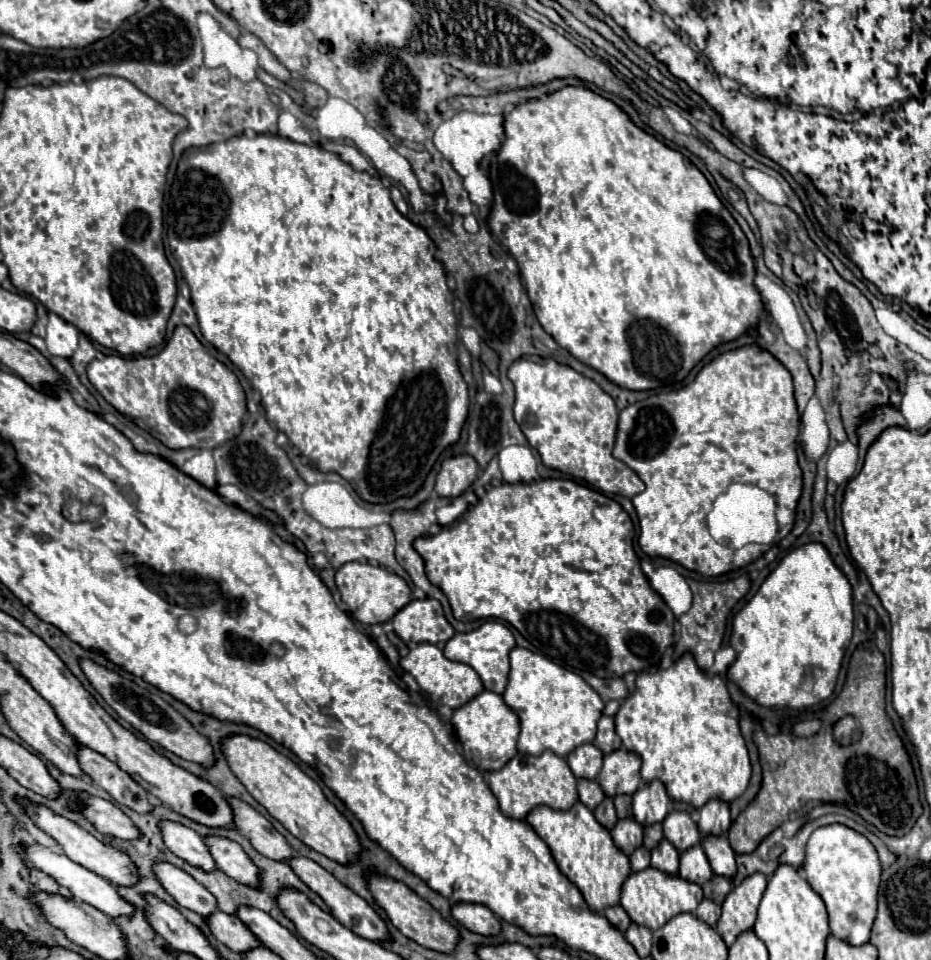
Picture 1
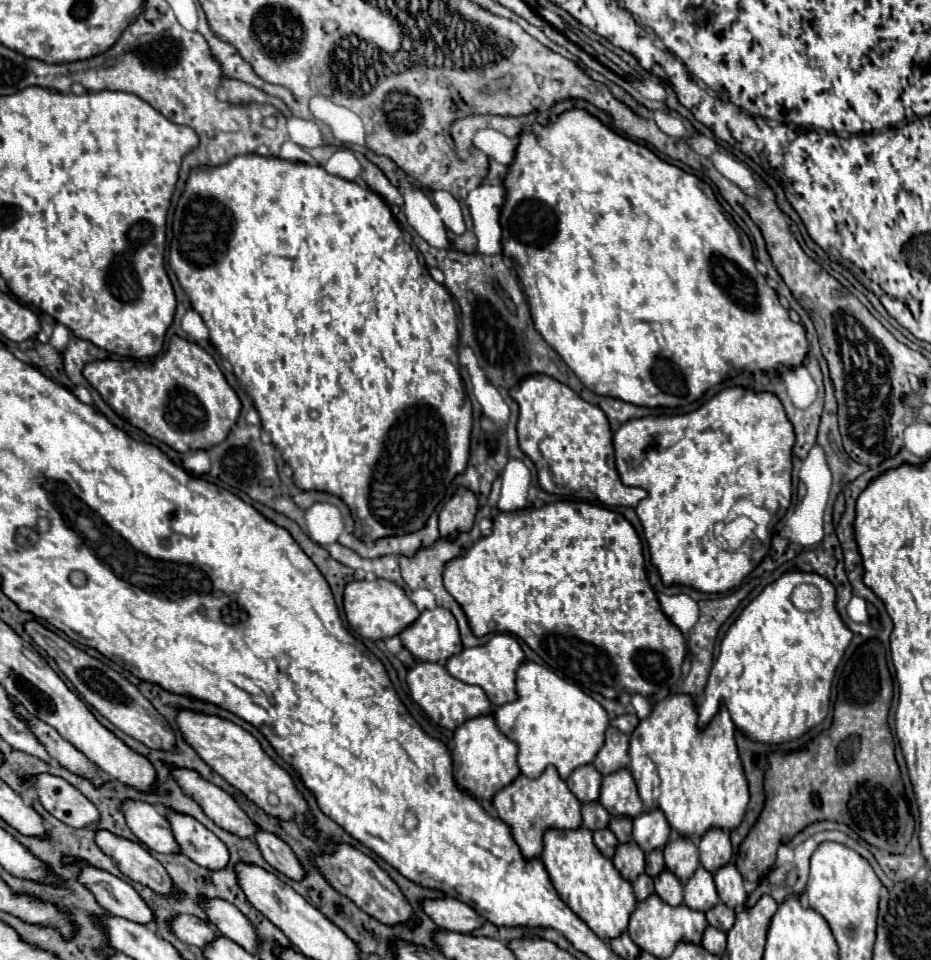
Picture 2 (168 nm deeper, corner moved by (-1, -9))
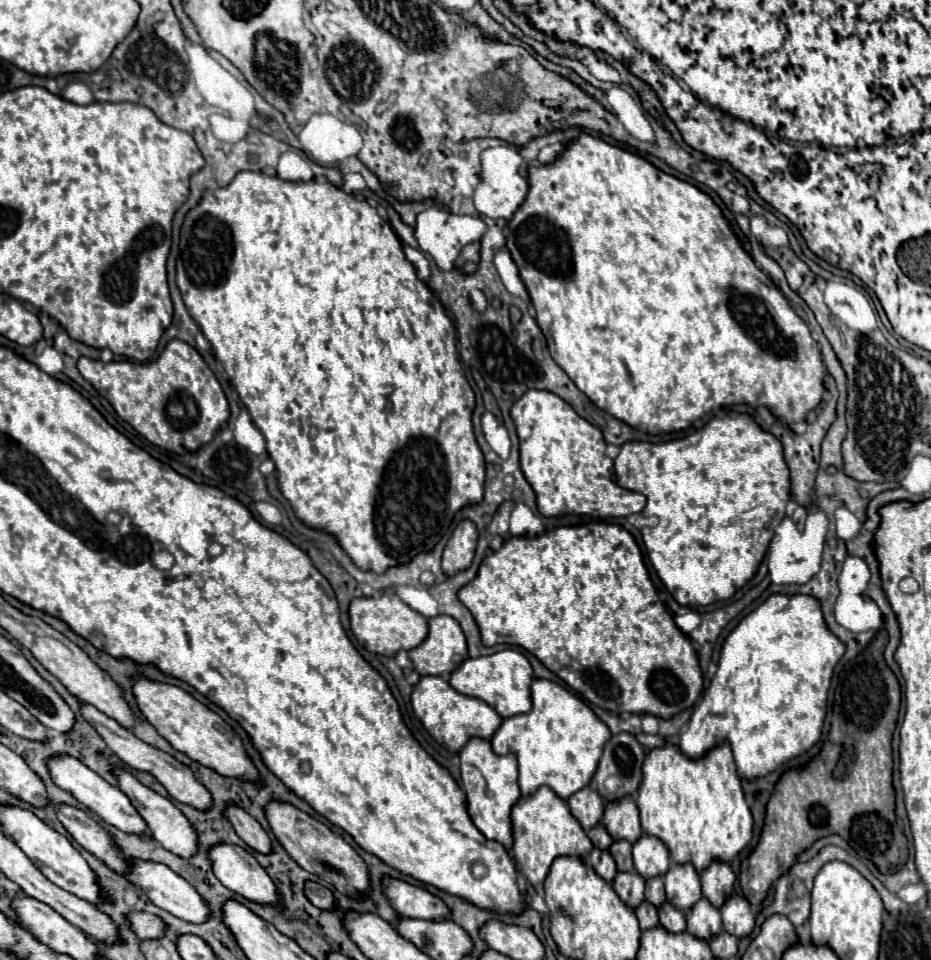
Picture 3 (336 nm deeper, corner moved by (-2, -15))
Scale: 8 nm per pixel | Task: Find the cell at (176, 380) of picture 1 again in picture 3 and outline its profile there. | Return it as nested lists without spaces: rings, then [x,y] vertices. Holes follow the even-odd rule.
[[[170,340],[164,352],[150,362],[108,362],[80,358],[80,374],[112,404],[116,414],[126,420],[148,442],[176,454],[190,454],[212,442],[214,434],[230,418],[230,406],[222,392],[220,382],[204,362],[204,358],[186,342]]]

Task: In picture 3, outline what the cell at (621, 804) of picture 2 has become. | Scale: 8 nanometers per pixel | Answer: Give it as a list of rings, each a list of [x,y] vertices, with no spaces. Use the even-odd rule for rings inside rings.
[[[622,796],[606,804],[602,824],[612,832],[614,840],[628,840],[636,842],[642,834],[638,806],[632,796]]]

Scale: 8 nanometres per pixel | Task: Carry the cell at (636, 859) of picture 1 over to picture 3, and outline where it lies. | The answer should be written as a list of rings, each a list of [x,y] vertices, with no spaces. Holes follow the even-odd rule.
[[[644,900],[638,908],[636,908],[636,916],[638,916],[638,922],[640,922],[640,928],[652,928],[658,924],[658,910],[652,902]]]

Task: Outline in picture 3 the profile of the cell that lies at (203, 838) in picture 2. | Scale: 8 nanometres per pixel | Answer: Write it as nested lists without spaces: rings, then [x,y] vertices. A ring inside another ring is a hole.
[[[116,770],[118,776],[118,788],[132,800],[132,804],[136,804],[138,812],[144,816],[152,838],[156,838],[166,850],[170,850],[172,854],[180,856],[180,858],[192,858],[198,854],[198,834],[194,830],[194,826],[190,824],[190,820],[164,796],[152,792],[150,788],[142,786],[132,774],[128,774],[126,770]]]

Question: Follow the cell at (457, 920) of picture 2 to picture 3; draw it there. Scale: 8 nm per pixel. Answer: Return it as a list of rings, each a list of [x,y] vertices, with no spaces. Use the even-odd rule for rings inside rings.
[[[386,878],[384,886],[386,886],[386,896],[392,908],[400,916],[434,920],[434,922],[450,918],[448,906],[438,896],[430,894],[424,888],[418,888],[400,880],[392,880],[392,878]]]

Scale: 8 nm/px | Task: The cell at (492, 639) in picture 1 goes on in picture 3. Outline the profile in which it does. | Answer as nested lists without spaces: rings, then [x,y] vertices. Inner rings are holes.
[[[506,648],[506,650],[494,652],[490,656],[464,660],[452,672],[450,686],[454,690],[458,690],[460,694],[484,700],[502,718],[508,718],[508,716],[524,714],[524,712],[528,712],[528,708],[532,708],[532,700],[530,700],[530,682],[532,682],[532,678],[534,678],[534,672],[532,672],[532,666],[530,666],[528,658],[518,650]]]

